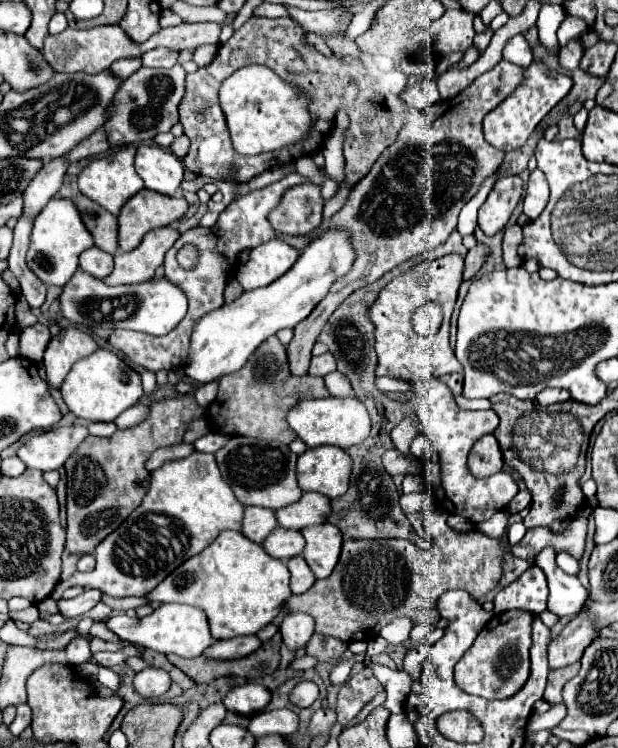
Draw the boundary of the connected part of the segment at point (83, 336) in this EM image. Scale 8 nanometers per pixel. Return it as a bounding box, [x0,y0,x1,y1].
[43,327,97,387]

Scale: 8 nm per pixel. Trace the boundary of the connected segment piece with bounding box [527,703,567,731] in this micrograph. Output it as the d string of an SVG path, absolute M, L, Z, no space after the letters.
M559 703L557 707L551 707L547 713L543 713L543 715L533 715L531 719L529 719L529 725L527 725L527 729L531 729L531 731L539 731L539 729L553 729L553 727L557 727L559 723L561 723L561 719L565 717L565 703Z

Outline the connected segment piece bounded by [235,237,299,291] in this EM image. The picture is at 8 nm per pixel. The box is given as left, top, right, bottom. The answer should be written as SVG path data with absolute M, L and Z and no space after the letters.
M275 237L255 247L249 255L249 261L243 267L239 267L235 277L243 291L265 287L279 279L283 273L287 273L297 261L297 257L299 253L293 247Z

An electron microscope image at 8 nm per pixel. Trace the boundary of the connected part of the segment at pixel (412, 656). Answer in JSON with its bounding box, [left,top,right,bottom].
[403,641,429,681]

